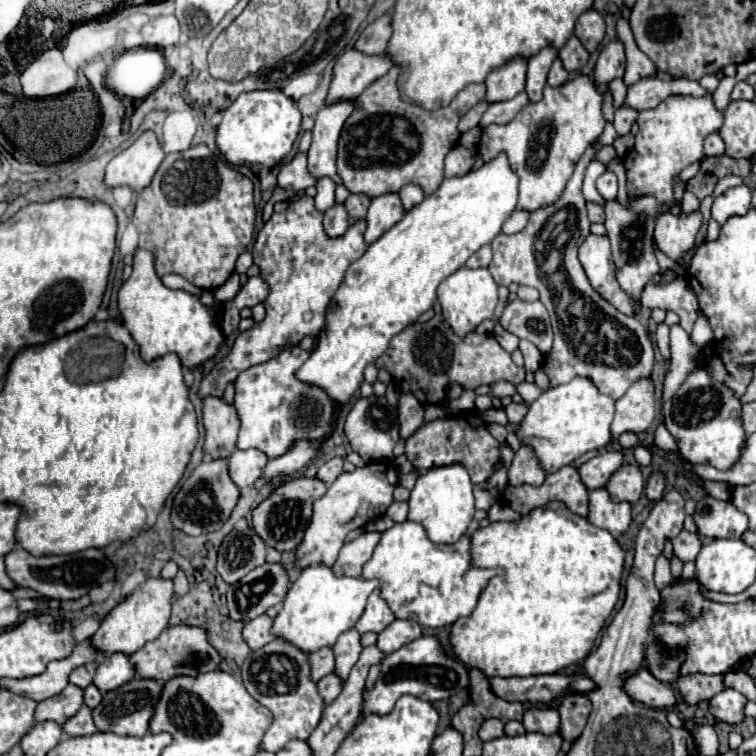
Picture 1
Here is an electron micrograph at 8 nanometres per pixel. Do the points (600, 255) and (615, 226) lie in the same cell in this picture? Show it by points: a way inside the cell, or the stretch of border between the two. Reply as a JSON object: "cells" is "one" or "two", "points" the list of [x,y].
{"cells":"two","points":[[607,235],[610,241],[614,264],[616,265],[618,282],[624,289],[624,292],[630,294],[632,298],[639,300]]}

